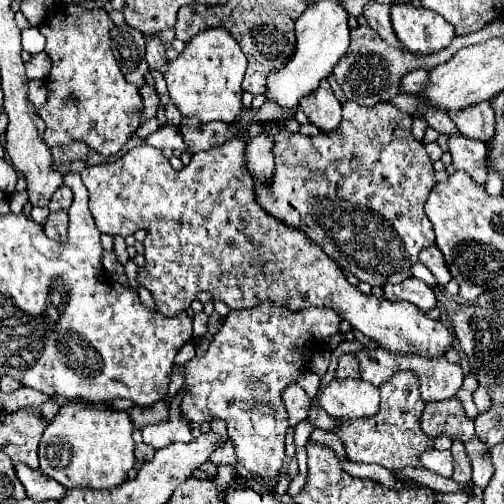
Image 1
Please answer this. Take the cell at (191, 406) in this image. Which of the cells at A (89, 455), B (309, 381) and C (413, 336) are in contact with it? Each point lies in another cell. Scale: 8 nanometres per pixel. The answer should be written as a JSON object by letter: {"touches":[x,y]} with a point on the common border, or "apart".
{"A":"apart","B":{"touches":[299,374]},"C":{"touches":[290,310]}}

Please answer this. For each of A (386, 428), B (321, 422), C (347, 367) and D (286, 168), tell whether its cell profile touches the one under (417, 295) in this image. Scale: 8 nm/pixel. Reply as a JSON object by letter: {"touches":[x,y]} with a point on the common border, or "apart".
{"A":"apart","B":"apart","C":"apart","D":{"touches":[398,282]}}

